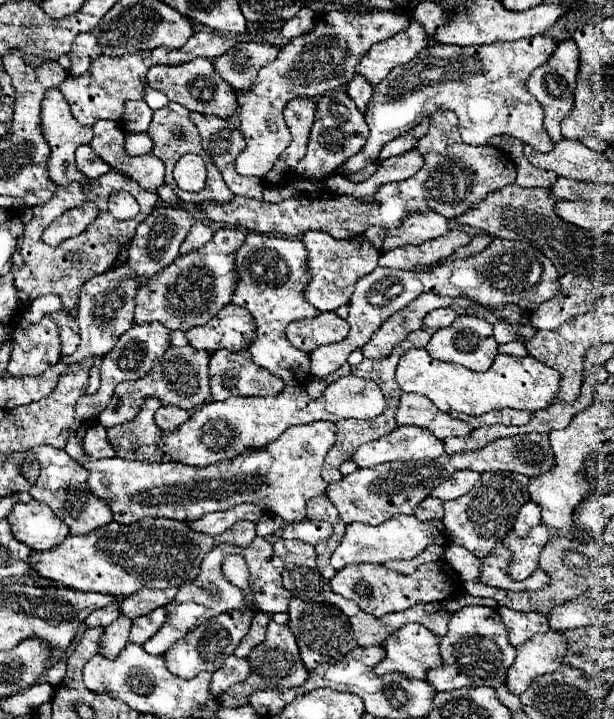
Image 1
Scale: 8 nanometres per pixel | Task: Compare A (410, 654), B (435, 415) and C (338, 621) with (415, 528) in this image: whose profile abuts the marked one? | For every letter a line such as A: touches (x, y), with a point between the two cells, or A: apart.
A: apart
B: apart
C: apart

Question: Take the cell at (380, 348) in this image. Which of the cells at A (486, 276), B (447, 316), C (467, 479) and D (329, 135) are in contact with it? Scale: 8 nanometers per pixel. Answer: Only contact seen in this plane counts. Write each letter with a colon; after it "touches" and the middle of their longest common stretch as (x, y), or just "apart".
A: touches (412, 300)
B: touches (433, 310)
C: apart
D: apart

